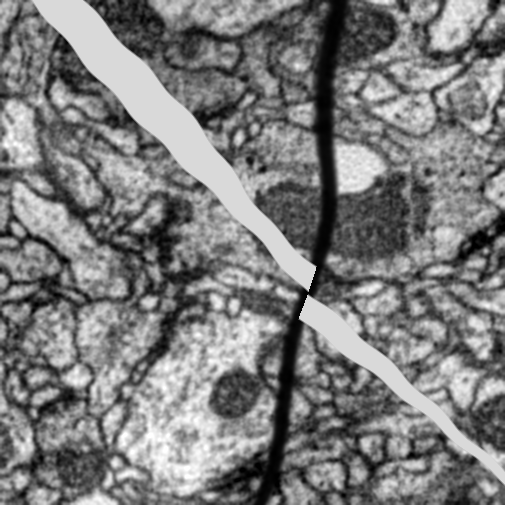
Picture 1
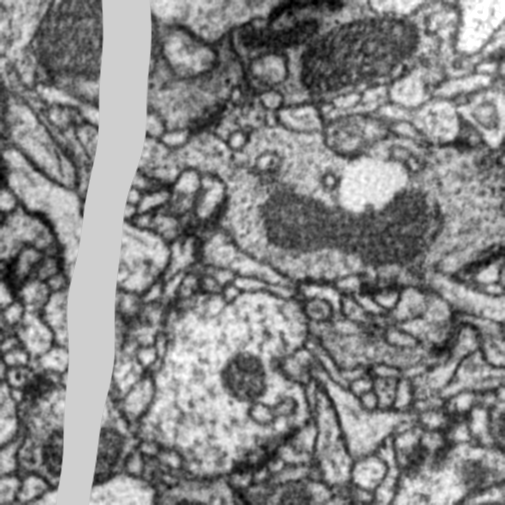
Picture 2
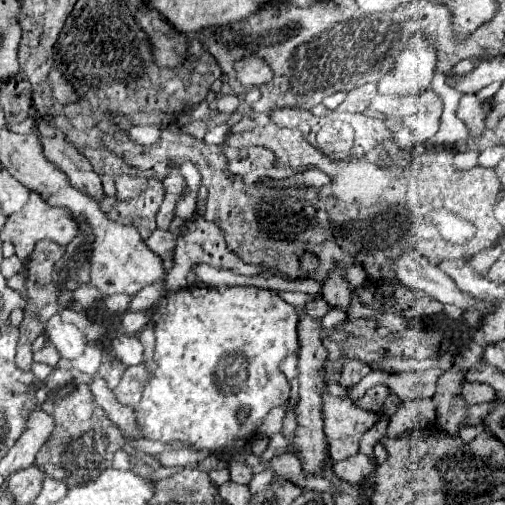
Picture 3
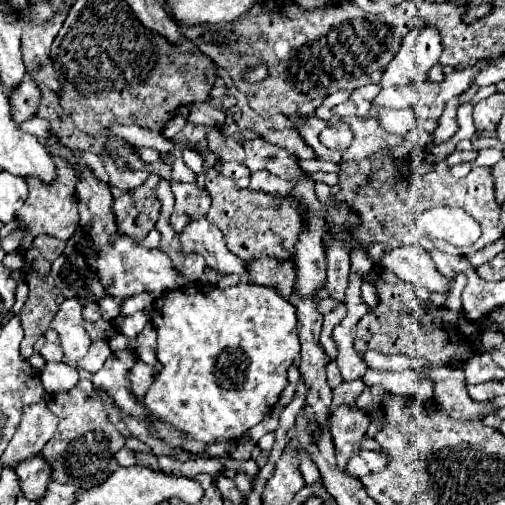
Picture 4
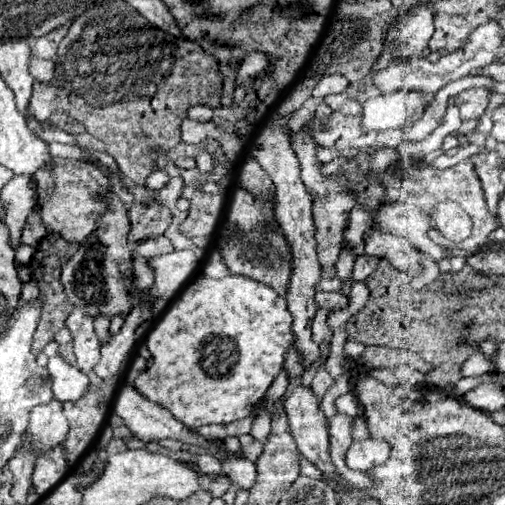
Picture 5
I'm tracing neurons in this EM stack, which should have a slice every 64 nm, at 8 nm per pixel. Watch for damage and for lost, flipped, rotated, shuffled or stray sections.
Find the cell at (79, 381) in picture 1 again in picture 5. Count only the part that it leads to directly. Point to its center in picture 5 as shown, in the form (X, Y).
(114, 353)

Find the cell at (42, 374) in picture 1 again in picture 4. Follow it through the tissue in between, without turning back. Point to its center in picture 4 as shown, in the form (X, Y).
(51, 352)

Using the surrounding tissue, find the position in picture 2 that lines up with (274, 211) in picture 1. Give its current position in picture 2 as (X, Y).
(268, 216)

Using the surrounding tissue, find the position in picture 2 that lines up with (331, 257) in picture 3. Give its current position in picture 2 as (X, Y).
(342, 258)

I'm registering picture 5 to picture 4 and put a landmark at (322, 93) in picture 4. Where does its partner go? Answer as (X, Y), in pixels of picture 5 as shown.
(308, 84)

